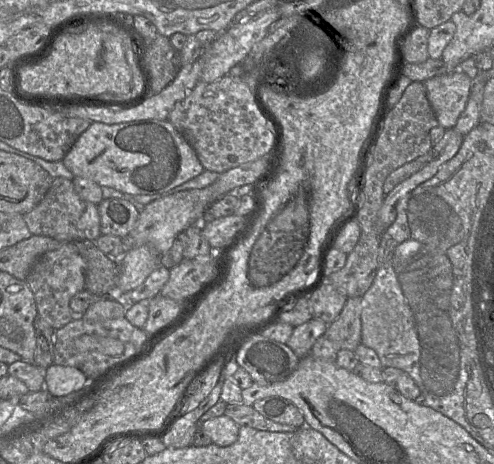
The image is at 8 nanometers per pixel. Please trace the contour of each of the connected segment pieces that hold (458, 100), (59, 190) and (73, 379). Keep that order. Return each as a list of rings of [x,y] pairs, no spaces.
[[[457,69],[426,80],[424,86],[438,125],[453,128],[466,107],[472,79]]]
[[[63,177],[54,178],[40,203],[23,217],[32,235],[50,237],[59,242],[83,240],[95,242],[101,235],[98,205],[81,199],[75,191],[72,180]]]
[[[52,364],[46,369],[45,381],[52,396],[62,397],[81,392],[89,379],[75,367]]]

